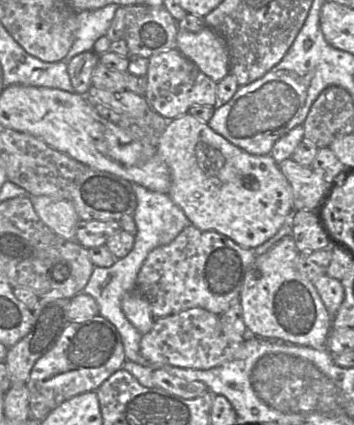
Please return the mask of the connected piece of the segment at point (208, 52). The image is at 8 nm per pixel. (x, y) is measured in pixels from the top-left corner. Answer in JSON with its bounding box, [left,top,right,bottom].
[176,26,229,82]

